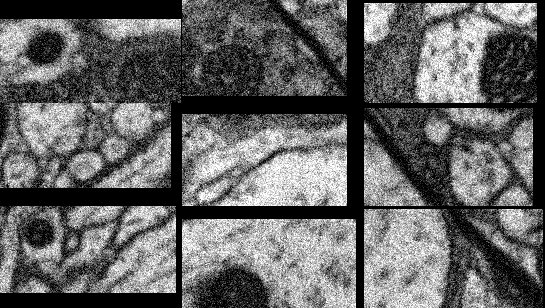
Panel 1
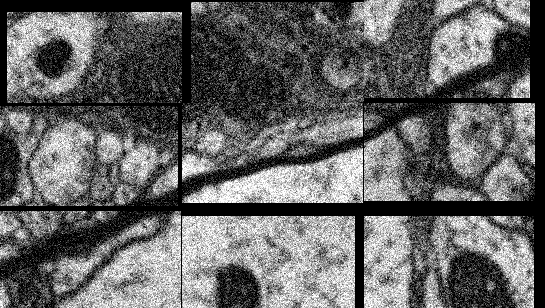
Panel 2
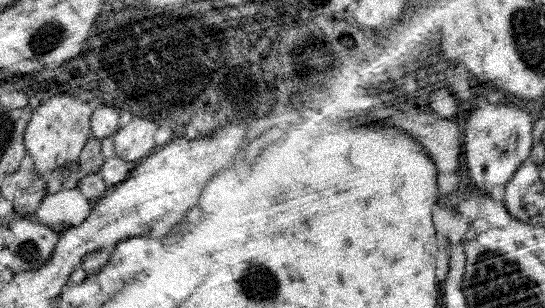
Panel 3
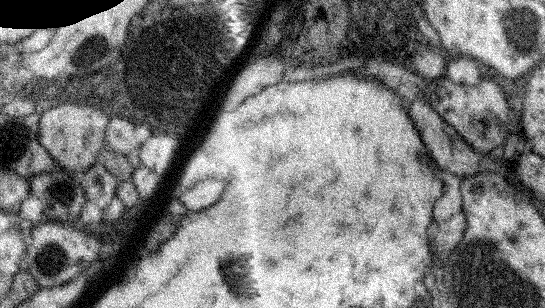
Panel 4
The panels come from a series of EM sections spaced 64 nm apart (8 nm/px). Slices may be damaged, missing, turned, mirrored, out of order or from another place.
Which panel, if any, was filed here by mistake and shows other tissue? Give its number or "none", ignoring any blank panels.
none

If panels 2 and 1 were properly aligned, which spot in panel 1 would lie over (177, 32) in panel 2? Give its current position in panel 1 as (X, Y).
(166, 38)

